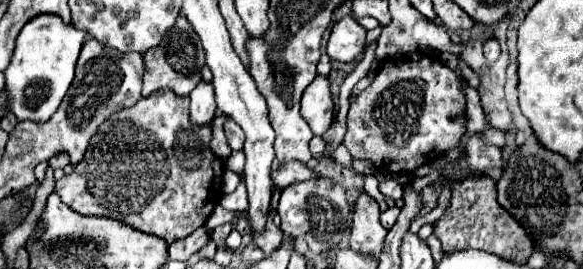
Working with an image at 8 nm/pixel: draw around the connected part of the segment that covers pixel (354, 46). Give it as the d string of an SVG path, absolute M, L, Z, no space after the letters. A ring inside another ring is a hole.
M343 17L333 25L327 55L341 63L355 63L367 45L367 29L361 27L353 17Z

